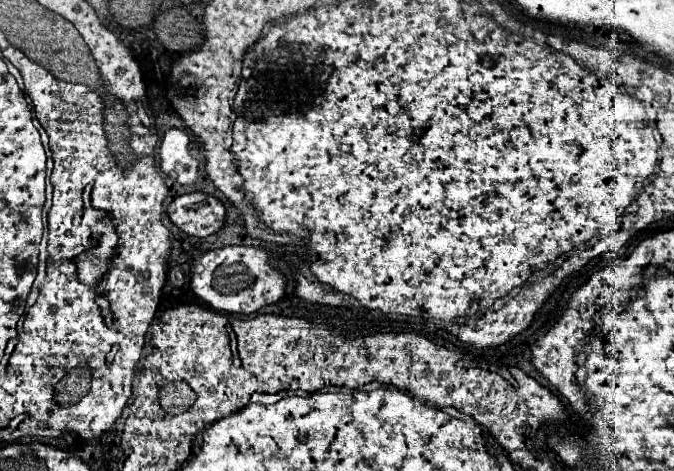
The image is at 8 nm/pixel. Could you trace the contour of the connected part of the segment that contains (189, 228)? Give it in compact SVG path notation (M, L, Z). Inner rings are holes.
M187 193L169 203L167 217L191 237L209 237L223 227L225 207L213 195Z

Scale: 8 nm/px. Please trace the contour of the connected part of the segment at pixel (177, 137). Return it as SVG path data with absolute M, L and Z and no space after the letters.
M169 129L159 147L159 167L181 185L191 185L199 177L199 161L191 155L193 137L181 129Z

